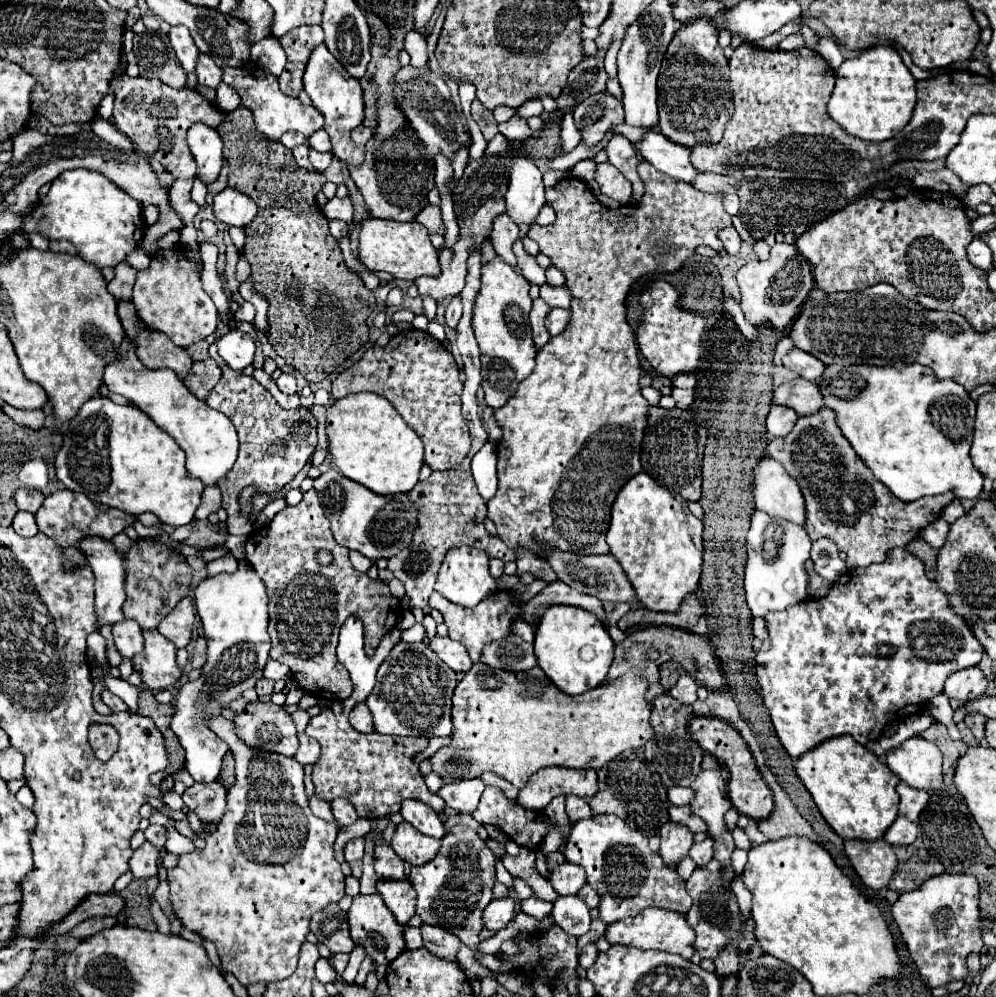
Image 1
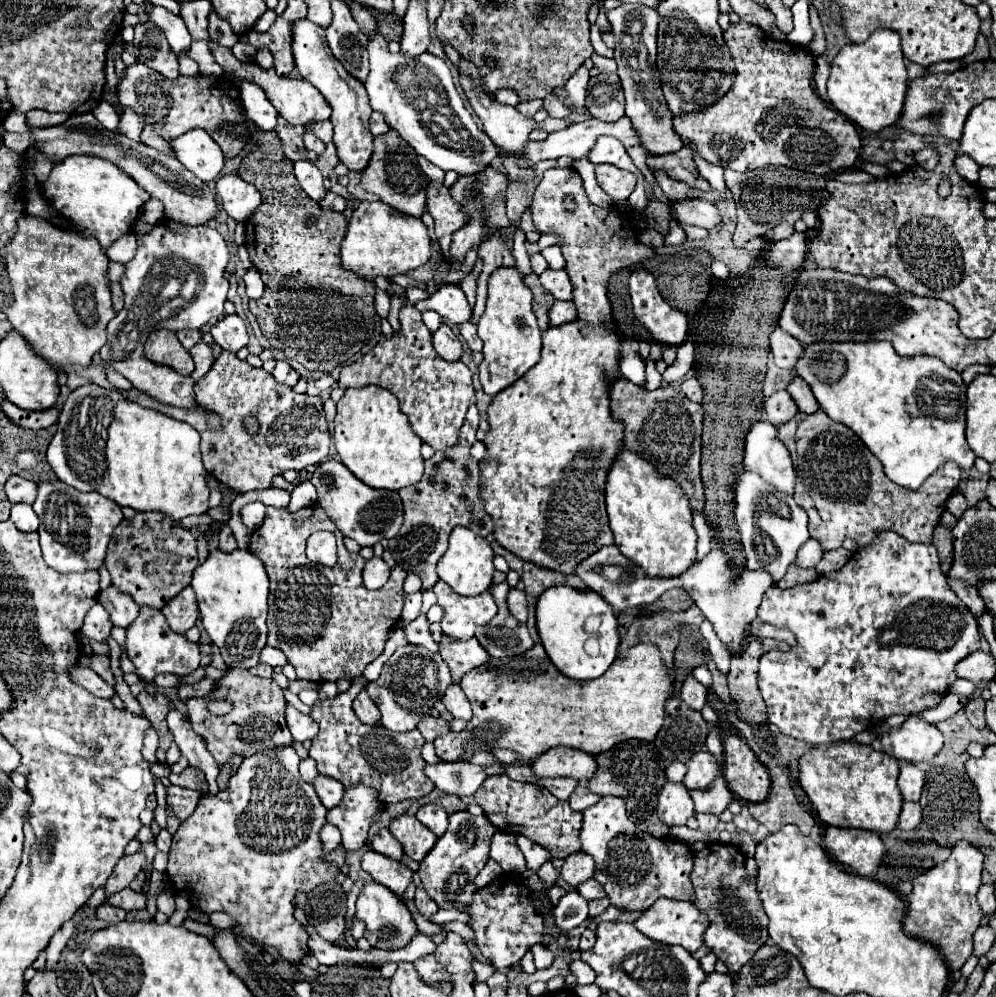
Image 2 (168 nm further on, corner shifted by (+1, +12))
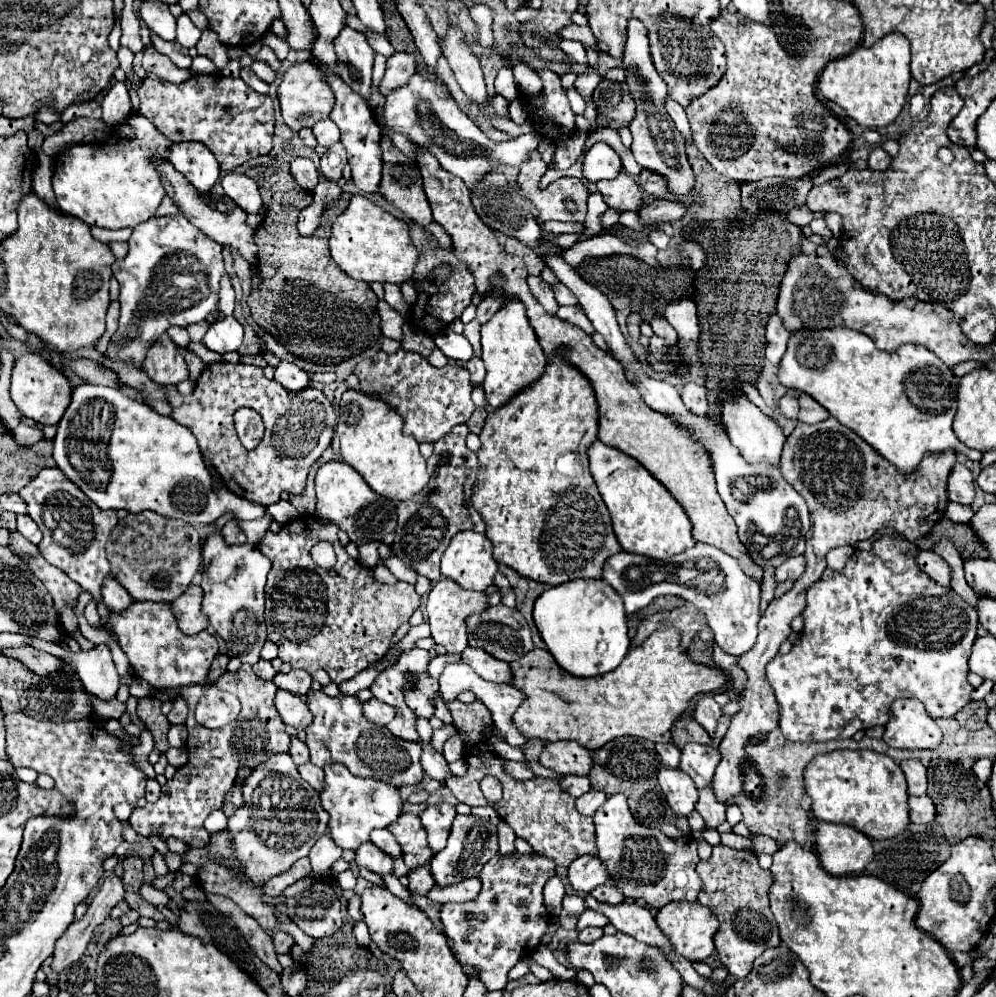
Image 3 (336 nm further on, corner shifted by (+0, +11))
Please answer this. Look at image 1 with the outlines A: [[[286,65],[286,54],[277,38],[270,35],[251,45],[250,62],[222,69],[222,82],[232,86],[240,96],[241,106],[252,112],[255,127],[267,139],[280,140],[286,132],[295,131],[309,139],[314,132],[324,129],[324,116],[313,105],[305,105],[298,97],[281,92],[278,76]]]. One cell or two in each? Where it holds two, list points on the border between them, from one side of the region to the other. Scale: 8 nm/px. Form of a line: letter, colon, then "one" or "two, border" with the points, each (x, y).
A: two, border (250, 62), (264, 70), (277, 76)

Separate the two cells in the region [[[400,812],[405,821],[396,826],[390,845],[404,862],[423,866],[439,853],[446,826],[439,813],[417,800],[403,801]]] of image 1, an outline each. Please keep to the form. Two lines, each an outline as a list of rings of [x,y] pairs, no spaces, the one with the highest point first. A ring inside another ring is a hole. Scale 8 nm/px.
[[[405,800],[402,802],[400,812],[404,820],[413,825],[421,834],[437,839],[445,836],[446,826],[441,822],[439,813],[432,810],[429,805],[417,800]]]
[[[407,821],[396,826],[394,833],[390,845],[399,858],[413,867],[427,864],[439,853],[441,839],[421,834]]]

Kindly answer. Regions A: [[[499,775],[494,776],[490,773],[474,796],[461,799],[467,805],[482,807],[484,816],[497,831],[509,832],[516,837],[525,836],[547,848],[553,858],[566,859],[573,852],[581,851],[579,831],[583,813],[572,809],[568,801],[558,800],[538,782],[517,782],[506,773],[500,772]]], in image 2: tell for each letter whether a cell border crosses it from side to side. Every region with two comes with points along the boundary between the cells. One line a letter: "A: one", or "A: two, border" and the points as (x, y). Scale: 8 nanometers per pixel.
A: one

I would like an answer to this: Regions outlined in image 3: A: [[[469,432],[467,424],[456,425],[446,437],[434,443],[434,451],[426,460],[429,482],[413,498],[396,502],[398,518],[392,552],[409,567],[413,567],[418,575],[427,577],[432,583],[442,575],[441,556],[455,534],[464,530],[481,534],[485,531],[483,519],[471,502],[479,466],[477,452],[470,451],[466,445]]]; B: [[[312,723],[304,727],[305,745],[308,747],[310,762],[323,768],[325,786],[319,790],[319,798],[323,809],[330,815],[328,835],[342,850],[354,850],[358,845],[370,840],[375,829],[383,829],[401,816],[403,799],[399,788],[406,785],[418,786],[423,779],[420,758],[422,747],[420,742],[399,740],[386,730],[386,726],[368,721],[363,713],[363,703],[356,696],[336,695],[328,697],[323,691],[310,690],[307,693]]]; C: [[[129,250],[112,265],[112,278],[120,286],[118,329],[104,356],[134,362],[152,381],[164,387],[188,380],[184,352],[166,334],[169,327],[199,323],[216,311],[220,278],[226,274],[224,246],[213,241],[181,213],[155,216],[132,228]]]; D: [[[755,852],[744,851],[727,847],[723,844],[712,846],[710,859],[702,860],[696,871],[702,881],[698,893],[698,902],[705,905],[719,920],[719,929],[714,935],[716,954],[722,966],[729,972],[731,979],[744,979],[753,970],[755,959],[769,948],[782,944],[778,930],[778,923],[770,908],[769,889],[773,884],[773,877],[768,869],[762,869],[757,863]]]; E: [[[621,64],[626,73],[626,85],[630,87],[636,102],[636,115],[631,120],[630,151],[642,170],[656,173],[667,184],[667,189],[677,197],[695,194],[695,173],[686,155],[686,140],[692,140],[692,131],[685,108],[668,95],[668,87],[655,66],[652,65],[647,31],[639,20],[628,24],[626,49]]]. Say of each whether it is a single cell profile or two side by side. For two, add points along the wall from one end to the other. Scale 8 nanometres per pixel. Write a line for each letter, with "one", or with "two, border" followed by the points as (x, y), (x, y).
A: one
B: two, border (322, 767), (329, 762), (340, 762), (355, 774), (373, 776), (385, 780), (398, 788)
C: two, border (165, 334), (160, 335), (146, 350), (141, 363), (142, 367)
D: one
E: two, border (667, 93), (664, 96), (663, 105), (676, 129), (686, 139)

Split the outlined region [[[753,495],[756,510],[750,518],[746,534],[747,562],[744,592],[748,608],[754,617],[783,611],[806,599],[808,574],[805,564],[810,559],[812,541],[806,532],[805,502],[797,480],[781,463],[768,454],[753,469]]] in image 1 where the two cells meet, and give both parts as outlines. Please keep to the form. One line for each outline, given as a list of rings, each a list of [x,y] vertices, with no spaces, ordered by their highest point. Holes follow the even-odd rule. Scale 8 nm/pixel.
[[[768,454],[753,469],[753,495],[756,509],[770,516],[805,526],[803,493],[797,480]]]
[[[756,509],[751,514],[746,540],[744,592],[752,616],[765,617],[770,612],[783,611],[805,600],[808,585],[805,564],[812,548],[806,528]]]

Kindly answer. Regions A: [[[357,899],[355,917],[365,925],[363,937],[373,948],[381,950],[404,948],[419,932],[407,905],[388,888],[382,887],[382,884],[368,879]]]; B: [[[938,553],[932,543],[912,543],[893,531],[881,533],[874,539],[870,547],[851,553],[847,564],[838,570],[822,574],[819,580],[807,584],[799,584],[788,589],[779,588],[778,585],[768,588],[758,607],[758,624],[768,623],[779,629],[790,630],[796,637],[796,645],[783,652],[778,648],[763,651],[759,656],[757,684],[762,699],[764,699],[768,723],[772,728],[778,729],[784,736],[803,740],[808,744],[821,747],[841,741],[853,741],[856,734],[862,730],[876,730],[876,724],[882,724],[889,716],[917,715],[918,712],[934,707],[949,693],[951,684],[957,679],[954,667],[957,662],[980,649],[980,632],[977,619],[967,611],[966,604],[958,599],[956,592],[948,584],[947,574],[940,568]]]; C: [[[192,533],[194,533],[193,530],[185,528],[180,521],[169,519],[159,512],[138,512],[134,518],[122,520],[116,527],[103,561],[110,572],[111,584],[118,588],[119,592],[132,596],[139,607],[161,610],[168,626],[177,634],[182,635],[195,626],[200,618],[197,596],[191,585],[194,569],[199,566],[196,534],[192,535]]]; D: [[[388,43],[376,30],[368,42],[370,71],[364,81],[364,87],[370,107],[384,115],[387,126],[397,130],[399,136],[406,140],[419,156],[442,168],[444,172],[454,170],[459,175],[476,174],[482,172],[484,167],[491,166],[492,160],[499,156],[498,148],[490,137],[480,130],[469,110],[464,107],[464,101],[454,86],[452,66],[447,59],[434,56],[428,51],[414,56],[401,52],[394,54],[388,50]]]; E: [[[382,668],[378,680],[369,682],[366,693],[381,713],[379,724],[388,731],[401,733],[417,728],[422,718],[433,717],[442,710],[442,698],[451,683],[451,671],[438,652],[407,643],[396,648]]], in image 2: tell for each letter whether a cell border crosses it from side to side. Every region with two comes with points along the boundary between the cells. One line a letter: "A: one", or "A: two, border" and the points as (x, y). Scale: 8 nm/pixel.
A: one
B: one
C: two, border (190, 585), (184, 587), (161, 609)
D: one
E: one

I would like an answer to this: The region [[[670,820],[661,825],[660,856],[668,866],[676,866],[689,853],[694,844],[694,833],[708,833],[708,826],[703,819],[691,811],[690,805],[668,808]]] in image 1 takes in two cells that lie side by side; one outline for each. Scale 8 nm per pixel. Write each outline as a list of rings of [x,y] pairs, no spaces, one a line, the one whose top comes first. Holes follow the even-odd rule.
[[[670,805],[668,815],[670,816],[670,820],[684,824],[684,827],[689,827],[692,833],[708,833],[707,824],[691,811],[690,805],[683,805],[682,807]]]
[[[668,820],[659,829],[660,856],[668,866],[676,866],[682,858],[689,853],[694,844],[694,833],[684,824]]]

